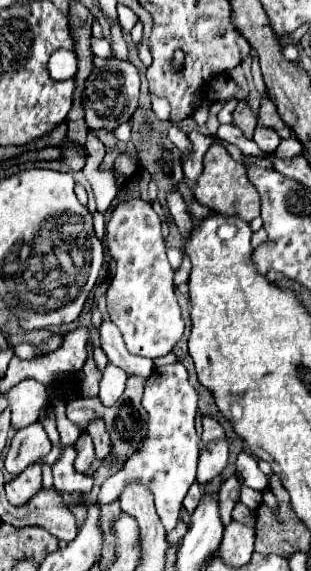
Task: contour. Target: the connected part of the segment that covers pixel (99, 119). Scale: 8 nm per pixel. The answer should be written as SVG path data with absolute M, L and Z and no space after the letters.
M114 57L106 63L106 67L94 69L94 73L86 81L84 91L84 113L88 127L114 131L120 123L132 121L138 109L138 95L140 95L140 77L132 63Z

